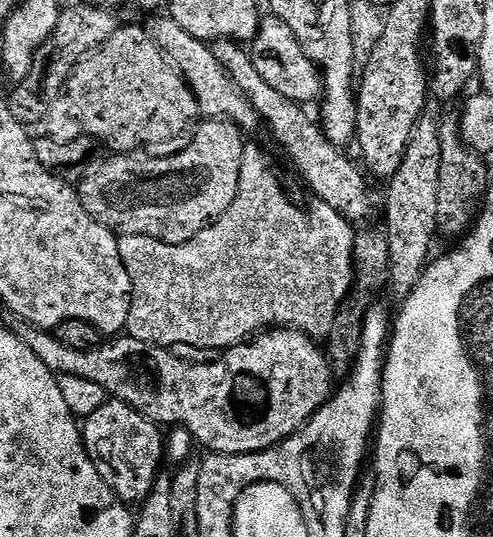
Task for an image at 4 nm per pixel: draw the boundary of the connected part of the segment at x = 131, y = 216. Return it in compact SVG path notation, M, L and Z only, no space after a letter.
M207 120L196 129L190 144L188 144L184 150L177 152L173 156L165 156L164 158L152 158L150 156L112 157L110 159L112 162L101 163L92 174L85 175L80 182L77 182L81 204L85 208L85 212L89 212L89 216L96 224L109 228L117 236L128 234L129 236L145 236L146 238L152 238L158 242L173 244L174 246L177 244L185 244L189 240L193 240L193 236L200 234L206 226L210 226L212 222L215 222L233 204L233 200L237 196L239 181L241 180L241 164L243 163L243 148L245 145L243 134L244 131L236 126L234 122L228 122L226 120Z

